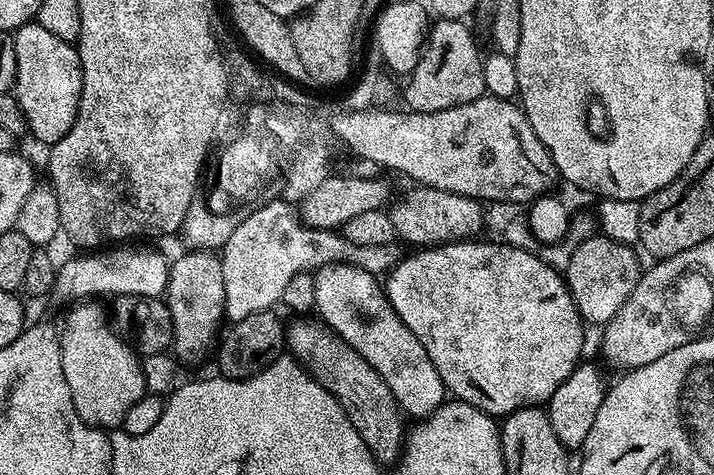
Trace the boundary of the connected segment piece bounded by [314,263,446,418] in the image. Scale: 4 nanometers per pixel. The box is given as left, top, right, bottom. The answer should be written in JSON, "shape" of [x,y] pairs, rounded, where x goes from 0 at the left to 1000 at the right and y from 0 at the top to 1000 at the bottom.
{"shape":[[[468,554],[454,556],[444,566],[440,585],[441,655],[447,672],[493,728],[501,745],[506,745],[524,779],[529,781],[531,794],[546,813],[548,827],[560,851],[562,865],[570,874],[573,869],[583,876],[581,880],[592,880],[623,848],[625,819],[613,779],[608,777],[608,766],[597,733],[591,728],[591,720],[585,718],[574,691],[563,678],[560,663],[543,632],[542,617],[535,613],[534,600],[531,606],[532,594],[528,583],[494,556]]]}

